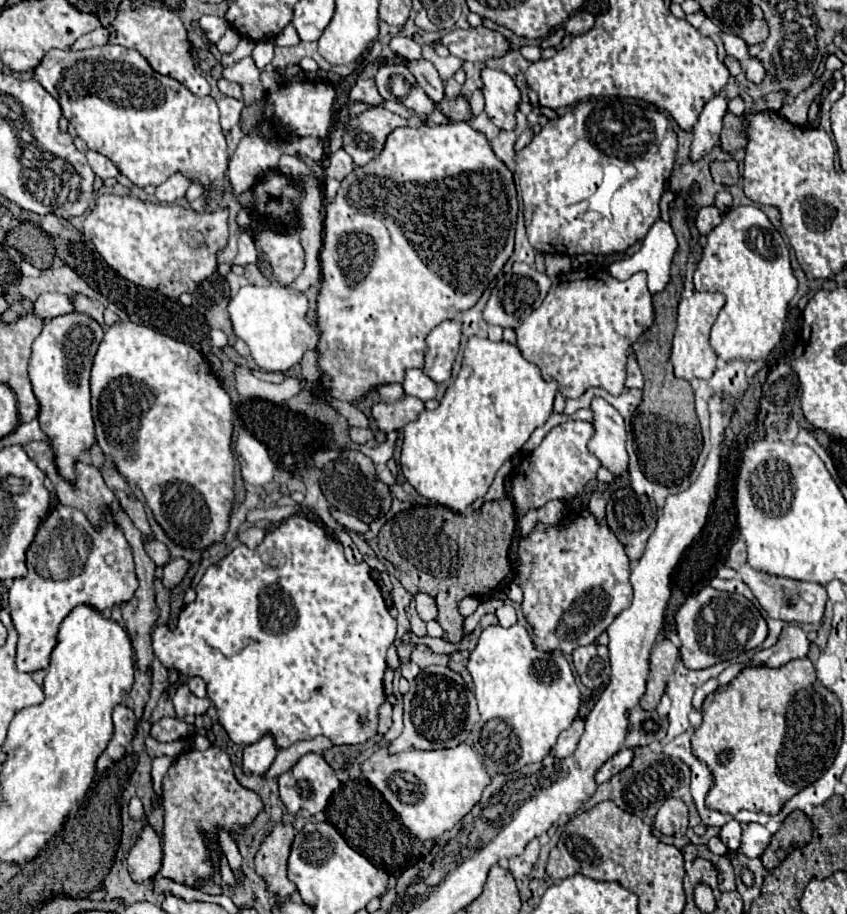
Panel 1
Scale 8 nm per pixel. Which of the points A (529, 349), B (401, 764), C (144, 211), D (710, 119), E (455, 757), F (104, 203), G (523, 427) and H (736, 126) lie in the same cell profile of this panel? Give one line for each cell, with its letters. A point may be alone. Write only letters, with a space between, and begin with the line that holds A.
A
B E
C F
D
G
H

